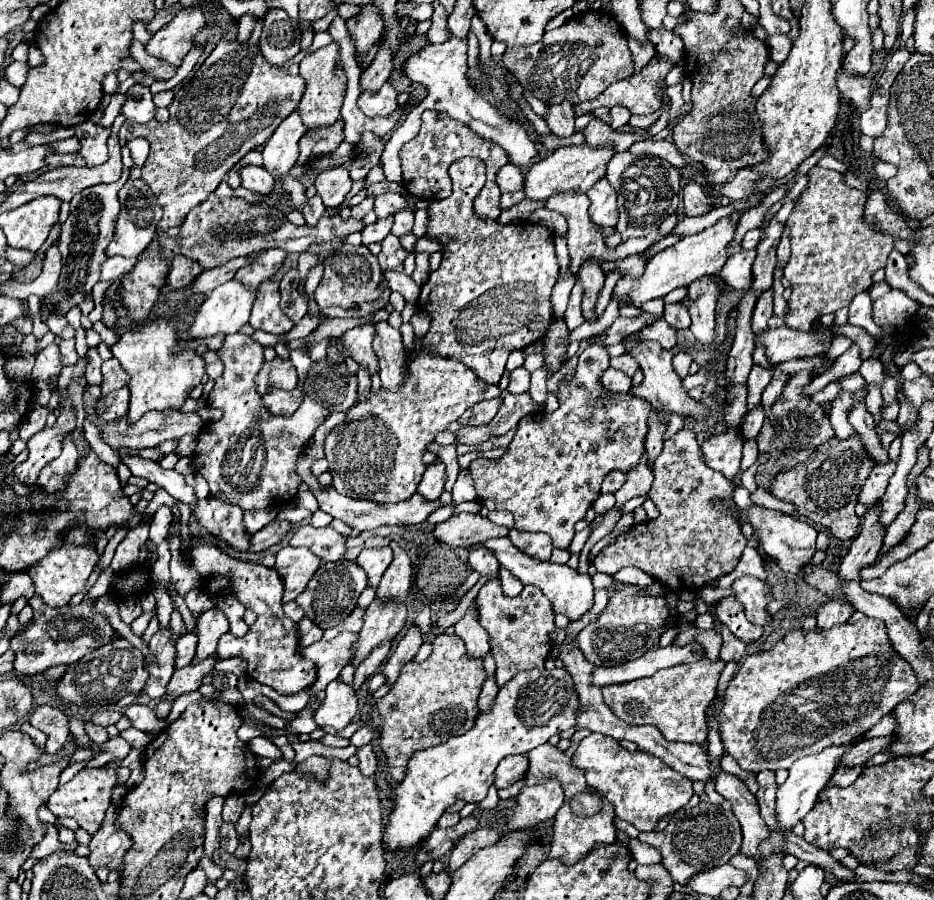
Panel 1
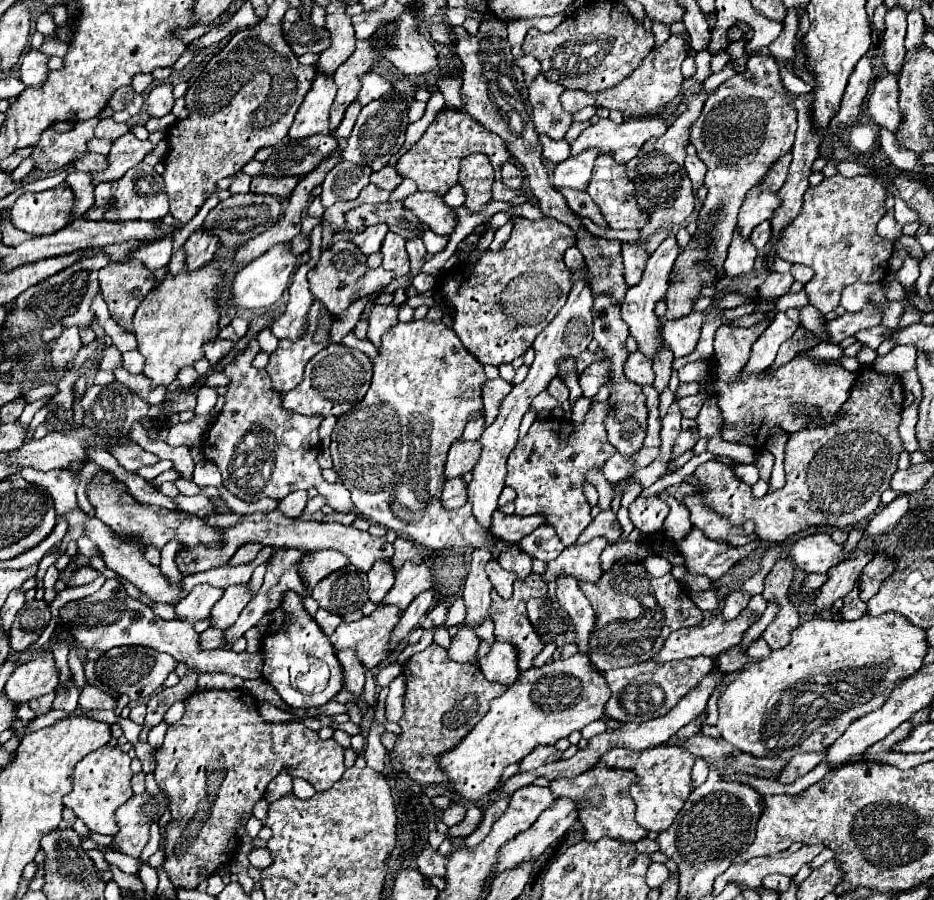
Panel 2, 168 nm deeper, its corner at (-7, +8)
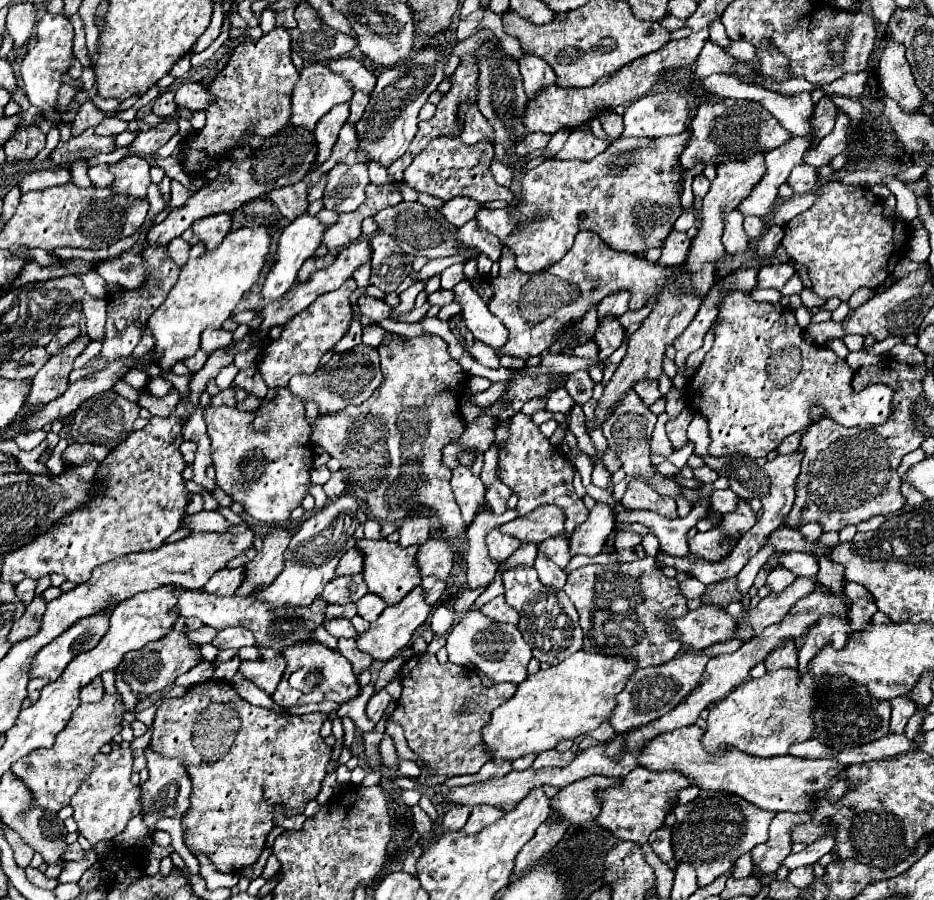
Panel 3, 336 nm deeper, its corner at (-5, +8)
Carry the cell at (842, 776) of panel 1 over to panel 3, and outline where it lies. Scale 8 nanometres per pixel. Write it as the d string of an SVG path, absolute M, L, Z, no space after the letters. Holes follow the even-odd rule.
M896 697L890 703L892 703L890 733L903 734L904 725L916 713L916 705L914 705L914 701L908 701L906 697Z

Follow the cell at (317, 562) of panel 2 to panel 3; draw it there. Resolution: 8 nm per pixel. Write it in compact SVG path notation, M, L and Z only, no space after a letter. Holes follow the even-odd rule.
M350 549L340 559L336 575L356 575L356 573L362 573L362 569L364 569L364 553L360 549Z

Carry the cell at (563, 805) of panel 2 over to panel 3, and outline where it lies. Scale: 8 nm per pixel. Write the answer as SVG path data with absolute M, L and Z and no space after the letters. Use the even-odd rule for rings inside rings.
M586 777L584 781L576 781L552 799L550 817L564 817L570 823L594 821L600 815L600 799L596 793L614 785L620 785L618 777Z

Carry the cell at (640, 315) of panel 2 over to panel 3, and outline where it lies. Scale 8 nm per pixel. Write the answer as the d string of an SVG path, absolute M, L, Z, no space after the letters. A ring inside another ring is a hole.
M672 231L662 247L662 257L658 261L658 265L668 265L668 267L676 267L682 265L688 251L690 251L690 239L686 233L682 231Z

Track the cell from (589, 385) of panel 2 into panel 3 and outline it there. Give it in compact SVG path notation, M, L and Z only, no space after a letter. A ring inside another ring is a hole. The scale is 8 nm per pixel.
M576 371L576 373L572 373L572 375L568 375L568 379L566 379L566 383L564 383L564 389L568 391L568 395L570 395L578 405L590 401L590 397L592 397L592 387L594 387L594 383L592 383L588 371Z

